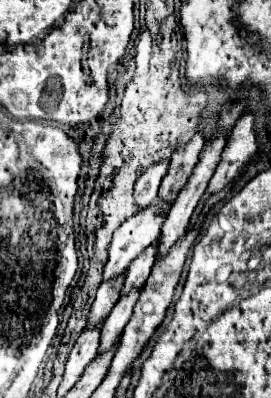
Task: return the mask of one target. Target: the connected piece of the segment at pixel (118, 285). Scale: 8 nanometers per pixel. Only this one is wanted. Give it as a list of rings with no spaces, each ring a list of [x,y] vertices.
[[[124,274],[112,278],[112,280],[104,280],[96,292],[96,300],[92,304],[92,312],[88,318],[88,324],[98,324],[104,318],[108,318],[112,306],[118,302],[120,292],[124,286]]]

